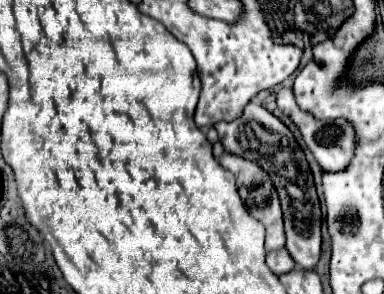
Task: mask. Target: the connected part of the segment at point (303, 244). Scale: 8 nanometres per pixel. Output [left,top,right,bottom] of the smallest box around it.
[216,102,322,270]

